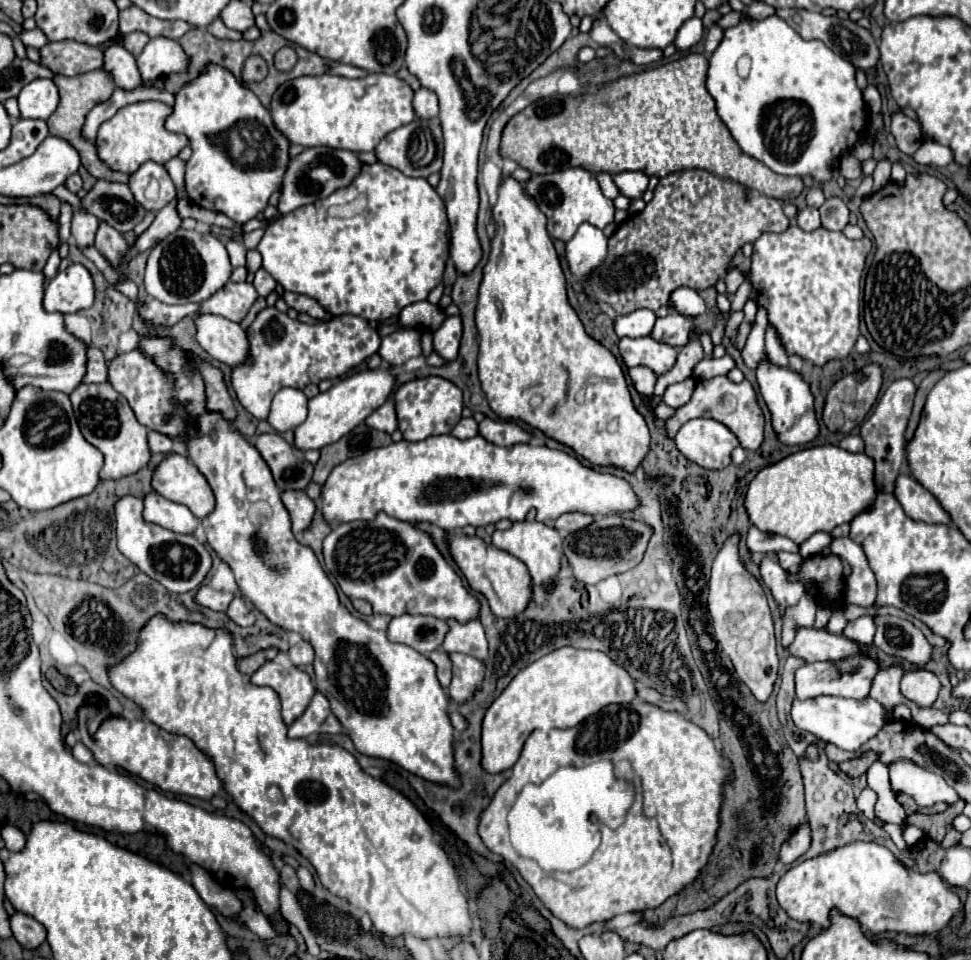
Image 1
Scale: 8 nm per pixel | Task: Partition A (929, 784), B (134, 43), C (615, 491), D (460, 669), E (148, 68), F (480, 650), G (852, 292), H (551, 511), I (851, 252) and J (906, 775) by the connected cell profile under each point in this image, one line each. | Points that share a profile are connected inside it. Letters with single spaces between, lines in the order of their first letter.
A J
B
C H
D
E
F
G I

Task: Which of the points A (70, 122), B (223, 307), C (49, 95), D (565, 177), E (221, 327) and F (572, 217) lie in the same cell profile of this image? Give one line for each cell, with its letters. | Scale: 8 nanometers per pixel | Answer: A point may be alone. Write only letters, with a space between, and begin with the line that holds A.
A
B
C
D F
E

